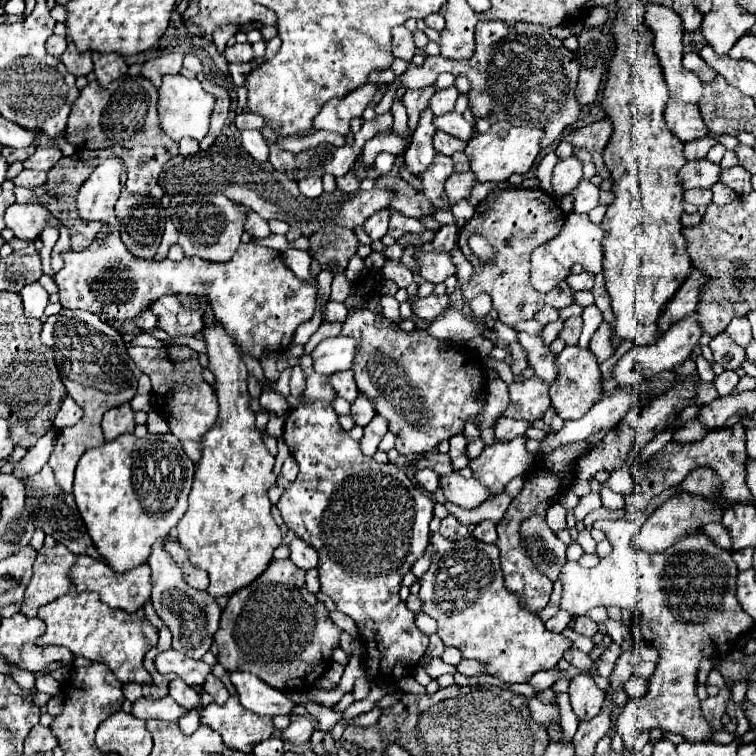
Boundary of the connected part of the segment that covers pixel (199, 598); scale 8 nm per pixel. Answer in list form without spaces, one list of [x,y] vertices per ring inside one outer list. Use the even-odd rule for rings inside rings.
[[[169,537],[159,539],[159,543],[153,545],[153,551],[147,559],[147,565],[151,567],[151,585],[153,585],[151,601],[153,601],[157,615],[163,619],[163,623],[173,633],[173,649],[177,649],[193,659],[201,659],[209,651],[209,647],[213,643],[213,635],[219,629],[221,609],[207,591],[193,589],[185,583],[181,567],[163,551],[163,543],[167,539]]]

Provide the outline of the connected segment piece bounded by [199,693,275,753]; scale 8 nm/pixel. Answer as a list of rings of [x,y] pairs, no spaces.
[[[237,693],[231,695],[225,705],[211,703],[203,707],[199,715],[201,715],[201,723],[207,723],[209,727],[221,733],[229,749],[237,749],[245,753],[251,753],[257,743],[269,739],[275,731],[271,717],[261,717],[245,709],[239,703]]]

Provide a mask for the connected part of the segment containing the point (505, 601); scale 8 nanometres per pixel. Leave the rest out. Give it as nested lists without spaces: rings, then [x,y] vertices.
[[[439,531],[433,533],[433,557],[431,567],[421,579],[419,599],[423,601],[421,611],[431,615],[437,621],[437,635],[445,645],[453,645],[461,651],[463,659],[475,659],[487,663],[487,673],[509,683],[527,683],[527,679],[541,669],[553,669],[563,657],[565,649],[571,647],[571,641],[561,633],[547,631],[545,623],[537,613],[527,611],[517,593],[511,593],[503,585],[503,575],[499,567],[499,549],[491,543],[483,543],[475,537],[451,541]]]

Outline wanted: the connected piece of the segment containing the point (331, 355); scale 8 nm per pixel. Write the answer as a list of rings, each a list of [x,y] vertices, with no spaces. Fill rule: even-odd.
[[[347,335],[323,339],[311,353],[313,367],[323,375],[333,375],[337,371],[351,369],[355,359],[355,349],[357,349],[357,341]]]

